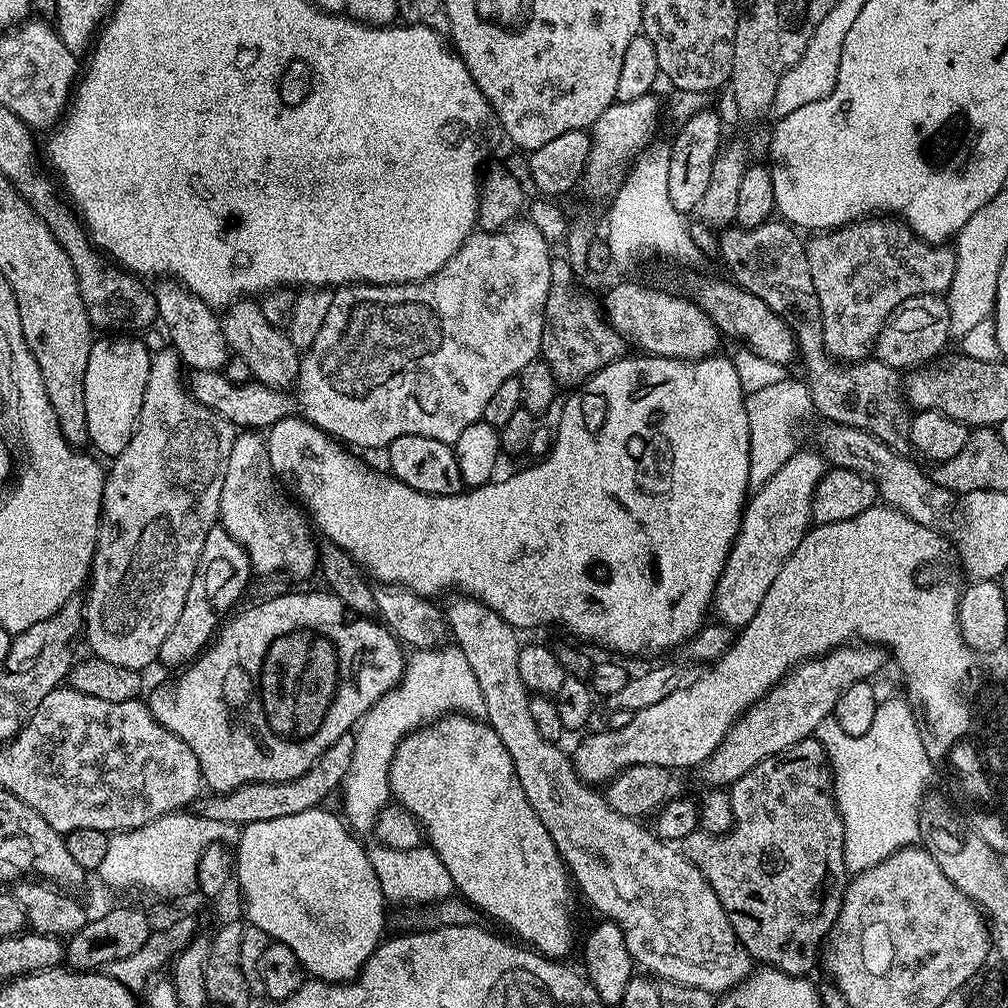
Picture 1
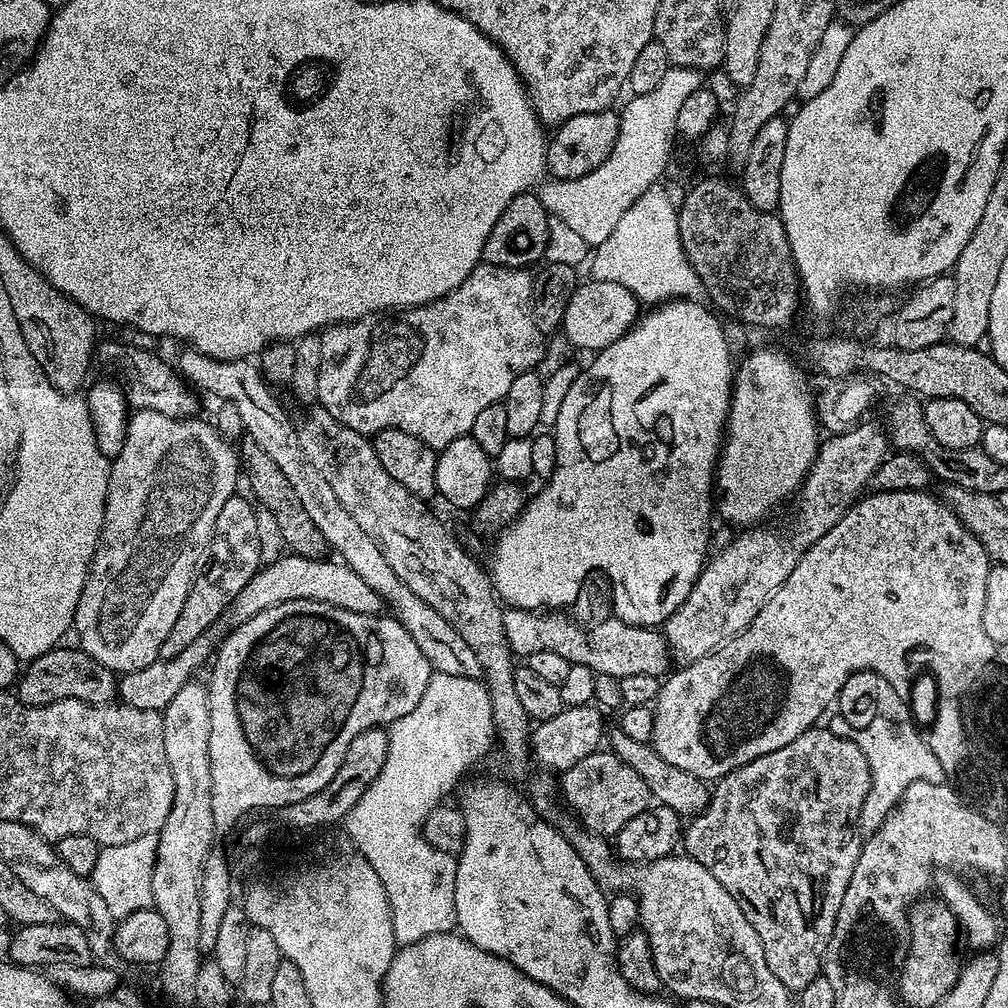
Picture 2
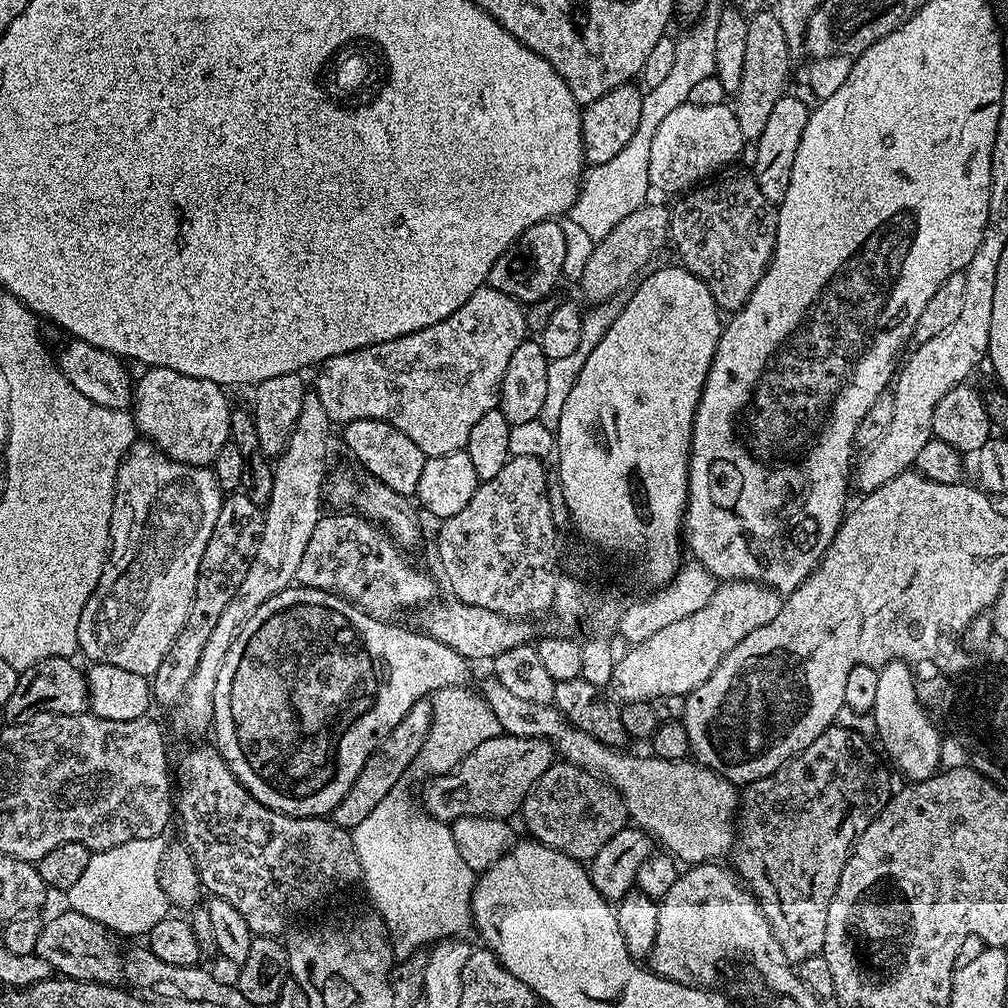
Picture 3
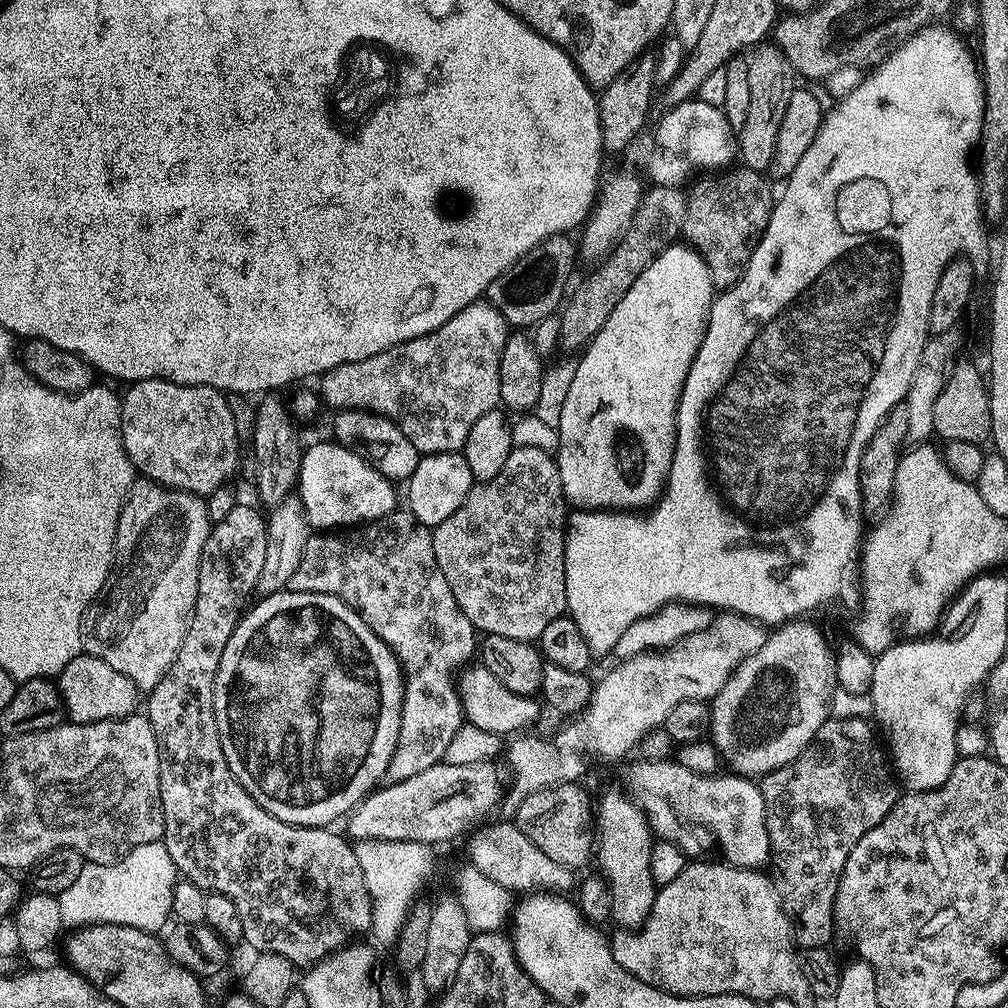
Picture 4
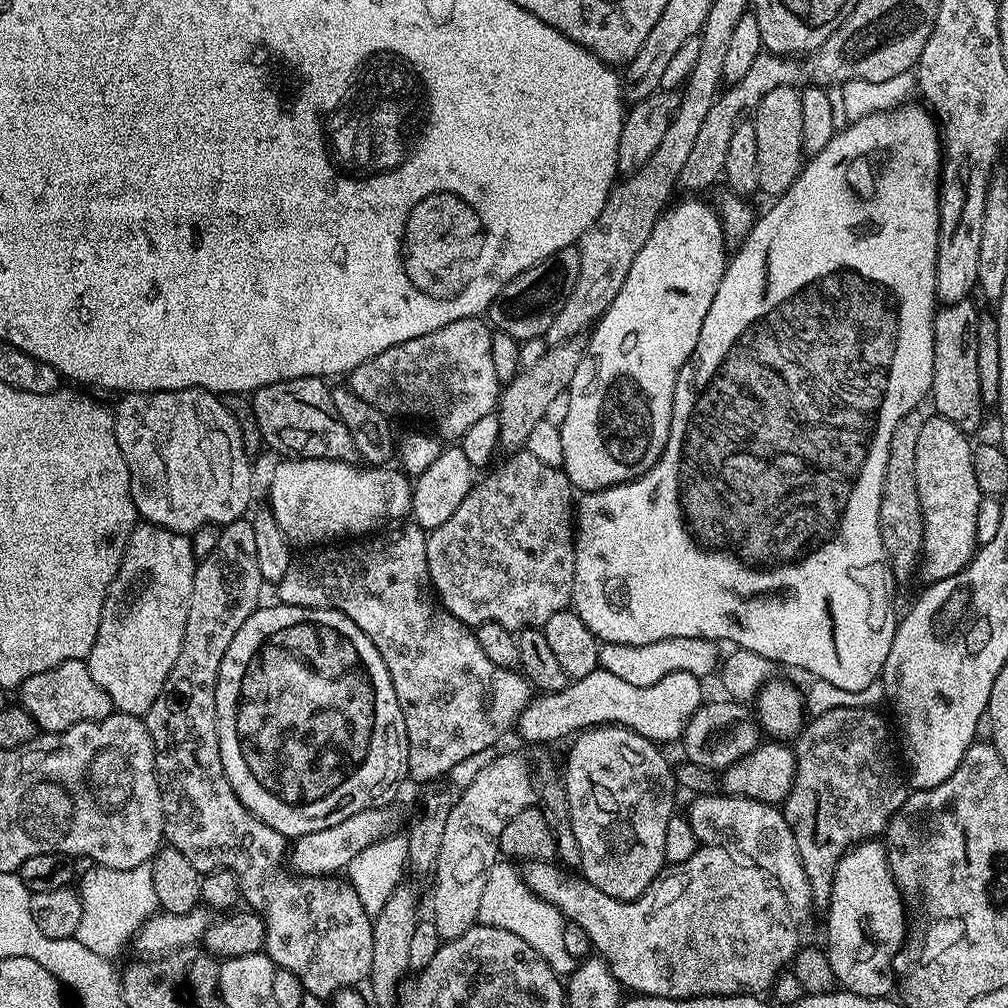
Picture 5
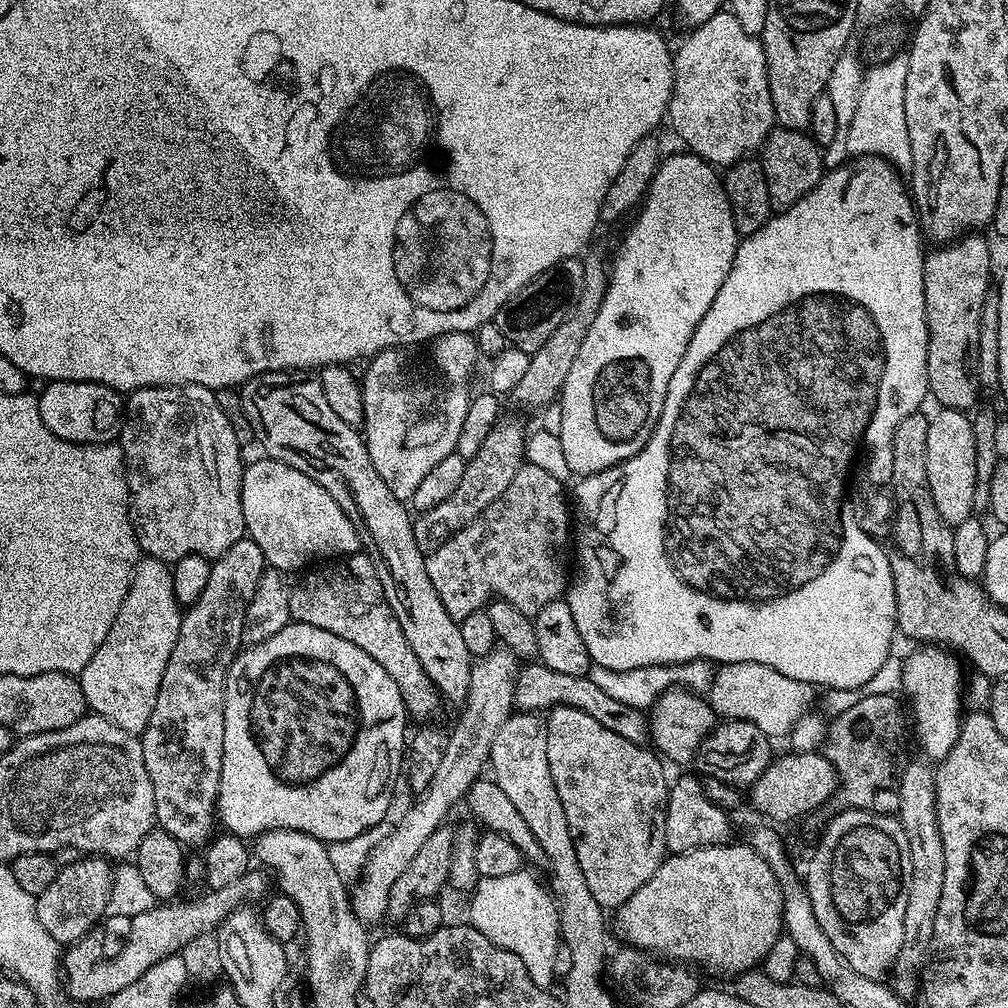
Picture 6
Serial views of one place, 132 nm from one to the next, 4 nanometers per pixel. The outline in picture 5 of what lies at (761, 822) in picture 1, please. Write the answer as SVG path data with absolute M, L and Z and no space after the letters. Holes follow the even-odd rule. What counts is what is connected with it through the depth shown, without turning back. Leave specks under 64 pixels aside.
M876 708L826 710L826 714L811 717L794 740L794 786L784 799L782 811L794 834L802 866L812 887L813 901L820 906L828 903L832 893L834 870L845 852L861 840L879 837L892 821L892 815L904 805L905 798L910 794L901 761L900 764L896 761L896 752L892 749L888 724L878 713Z

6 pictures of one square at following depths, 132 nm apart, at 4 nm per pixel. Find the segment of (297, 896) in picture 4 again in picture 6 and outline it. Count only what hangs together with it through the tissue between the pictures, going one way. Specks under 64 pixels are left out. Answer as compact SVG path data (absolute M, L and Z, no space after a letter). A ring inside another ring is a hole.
M250 538L234 542L221 556L212 560L210 582L206 590L198 594L198 602L187 605L180 617L178 642L170 650L170 662L162 674L158 698L154 702L154 714L139 737L146 762L146 774L150 774L150 786L154 786L156 823L171 834L183 846L207 845L214 835L218 817L216 799L222 774L222 738L224 737L224 683L228 667L244 644L244 619L250 598L258 578L264 572L266 561L262 550Z

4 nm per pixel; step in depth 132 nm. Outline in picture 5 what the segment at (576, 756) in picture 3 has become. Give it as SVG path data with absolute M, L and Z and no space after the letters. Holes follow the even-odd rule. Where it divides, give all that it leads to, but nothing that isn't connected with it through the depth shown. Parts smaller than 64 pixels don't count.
M711 794L696 796L693 801L686 815L697 841L704 846L731 846L745 861L764 869L782 890L797 925L810 923L814 909L812 887L783 811L775 804L754 802L745 796Z

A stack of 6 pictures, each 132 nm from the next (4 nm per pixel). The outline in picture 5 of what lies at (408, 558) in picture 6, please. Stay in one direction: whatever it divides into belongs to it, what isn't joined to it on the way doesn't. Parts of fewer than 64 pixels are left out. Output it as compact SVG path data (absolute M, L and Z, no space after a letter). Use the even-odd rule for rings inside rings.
M303 376L274 382L251 393L254 418L258 422L260 439L284 458L301 460L338 460L348 462L356 456L350 430L334 410L332 388L319 376Z

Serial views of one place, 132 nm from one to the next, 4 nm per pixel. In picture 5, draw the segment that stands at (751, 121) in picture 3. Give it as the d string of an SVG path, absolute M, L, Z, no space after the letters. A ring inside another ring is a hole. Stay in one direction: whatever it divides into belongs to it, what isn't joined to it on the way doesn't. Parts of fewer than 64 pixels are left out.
M783 84L766 93L754 109L754 123L758 134L759 191L765 192L768 198L778 197L786 190L790 190L790 186L798 179L800 170L806 163L804 147L802 146L802 98L800 93L799 87Z

